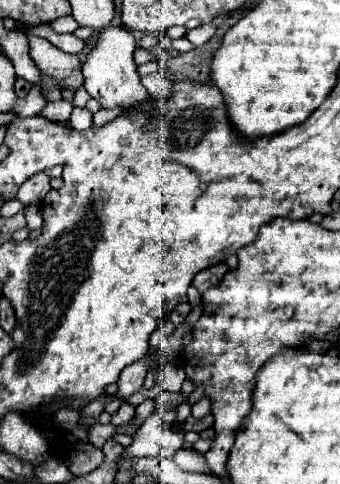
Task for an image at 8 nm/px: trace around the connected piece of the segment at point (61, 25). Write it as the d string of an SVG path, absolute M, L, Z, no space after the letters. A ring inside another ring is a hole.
M66 16L66 18L60 18L60 20L54 20L52 24L50 24L56 32L74 32L76 28L78 28L78 24L76 24L76 20L72 18L72 16Z

